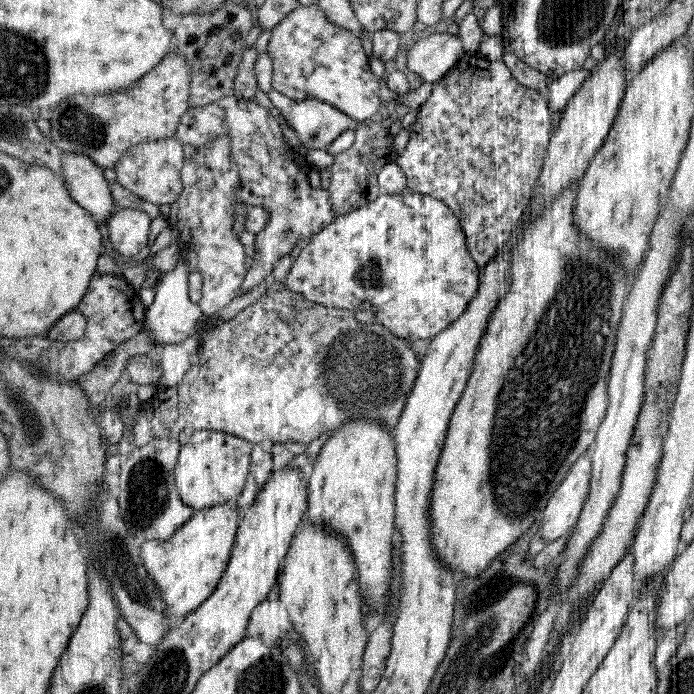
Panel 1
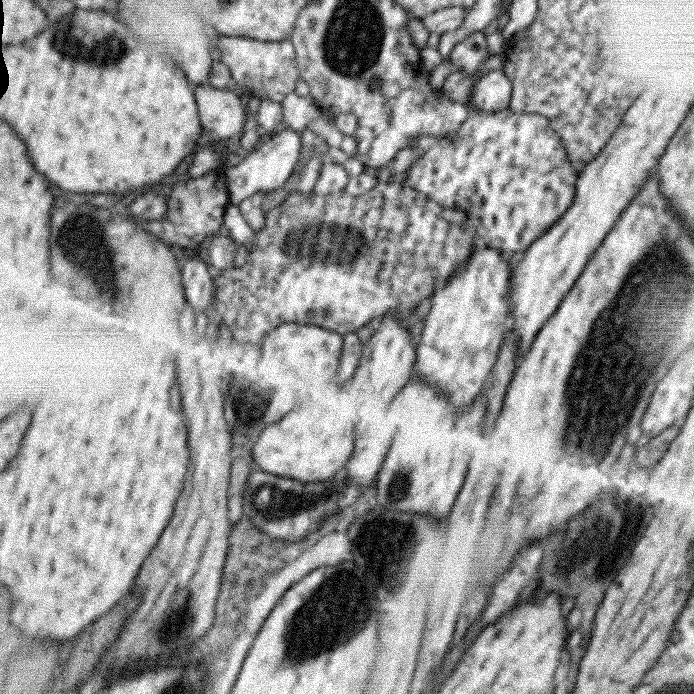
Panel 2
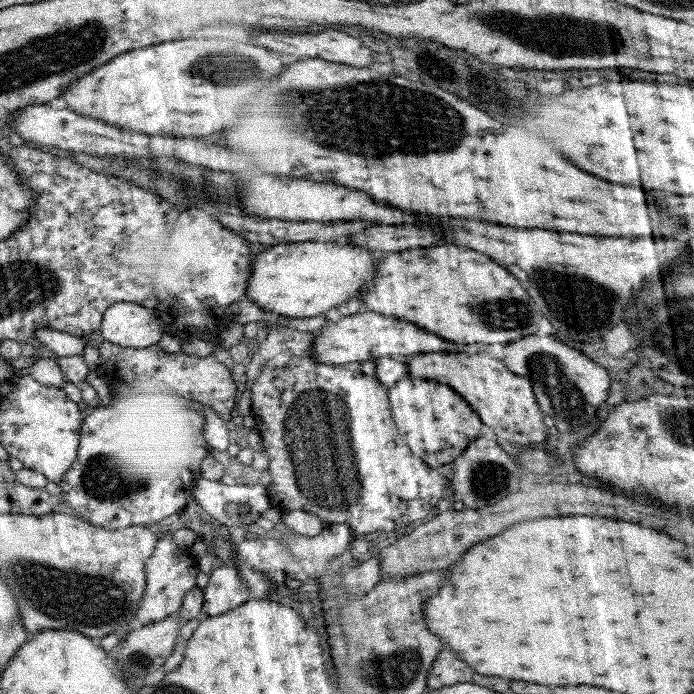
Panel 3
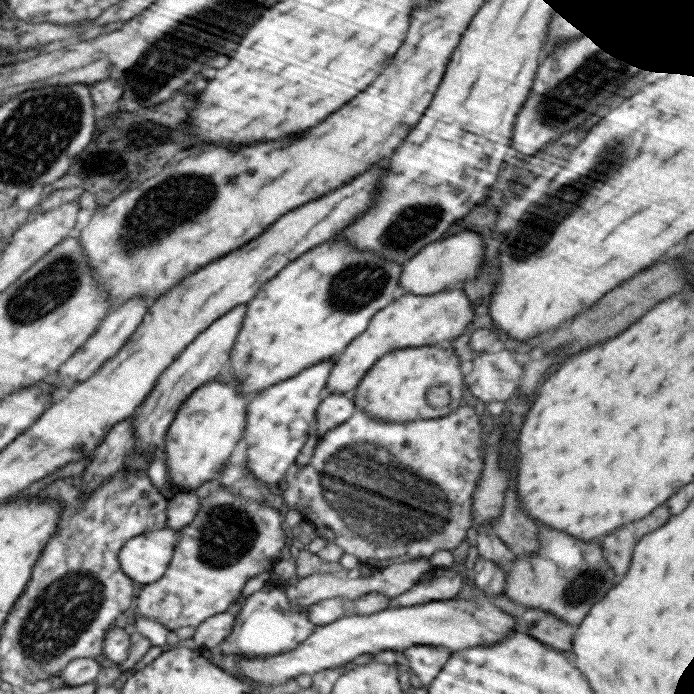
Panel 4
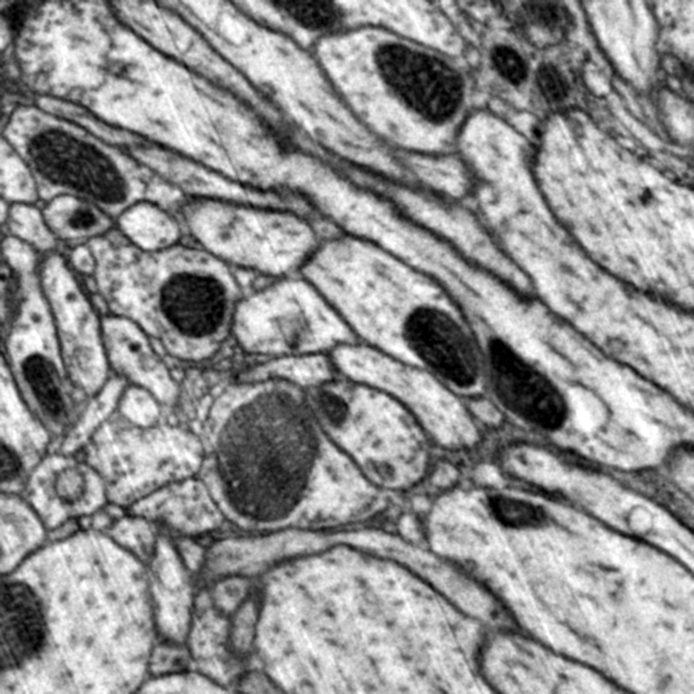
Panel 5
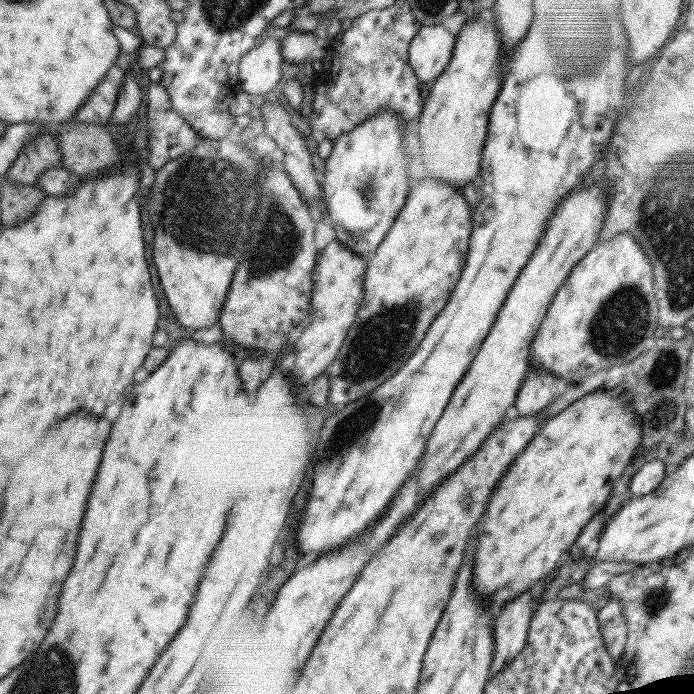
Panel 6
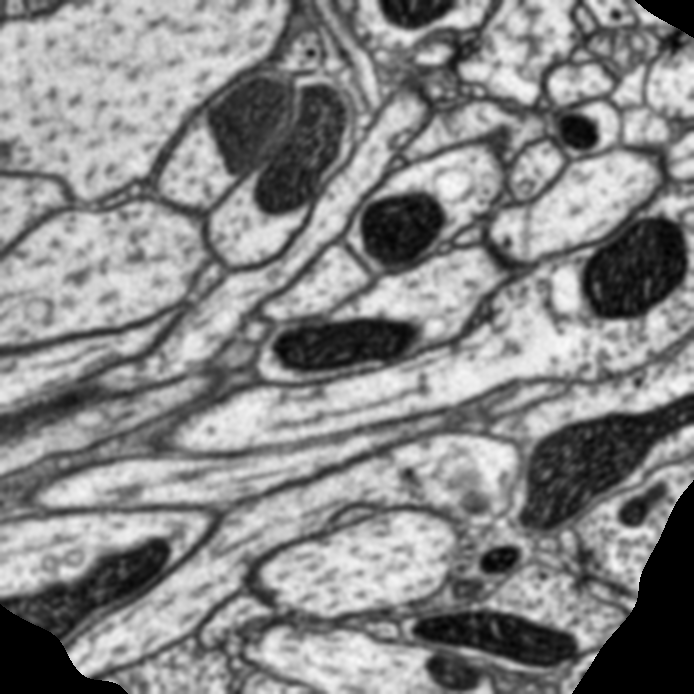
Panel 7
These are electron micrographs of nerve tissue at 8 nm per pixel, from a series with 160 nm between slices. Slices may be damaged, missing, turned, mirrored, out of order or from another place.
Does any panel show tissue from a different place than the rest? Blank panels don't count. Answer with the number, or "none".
none

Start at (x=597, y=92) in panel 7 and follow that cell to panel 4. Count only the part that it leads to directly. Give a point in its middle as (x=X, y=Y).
(x=453, y=624)

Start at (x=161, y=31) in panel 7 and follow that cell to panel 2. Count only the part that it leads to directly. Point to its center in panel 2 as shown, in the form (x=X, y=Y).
(x=98, y=478)

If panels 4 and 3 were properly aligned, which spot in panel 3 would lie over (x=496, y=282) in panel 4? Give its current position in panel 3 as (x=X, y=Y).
(x=560, y=417)

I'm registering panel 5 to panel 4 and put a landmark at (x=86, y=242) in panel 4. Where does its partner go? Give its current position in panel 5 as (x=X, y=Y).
(x=446, y=93)

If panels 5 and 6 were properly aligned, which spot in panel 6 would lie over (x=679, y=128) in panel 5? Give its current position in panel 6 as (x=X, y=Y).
(x=615, y=564)

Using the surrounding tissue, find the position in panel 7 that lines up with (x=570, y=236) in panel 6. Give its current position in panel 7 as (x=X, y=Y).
(x=503, y=399)

